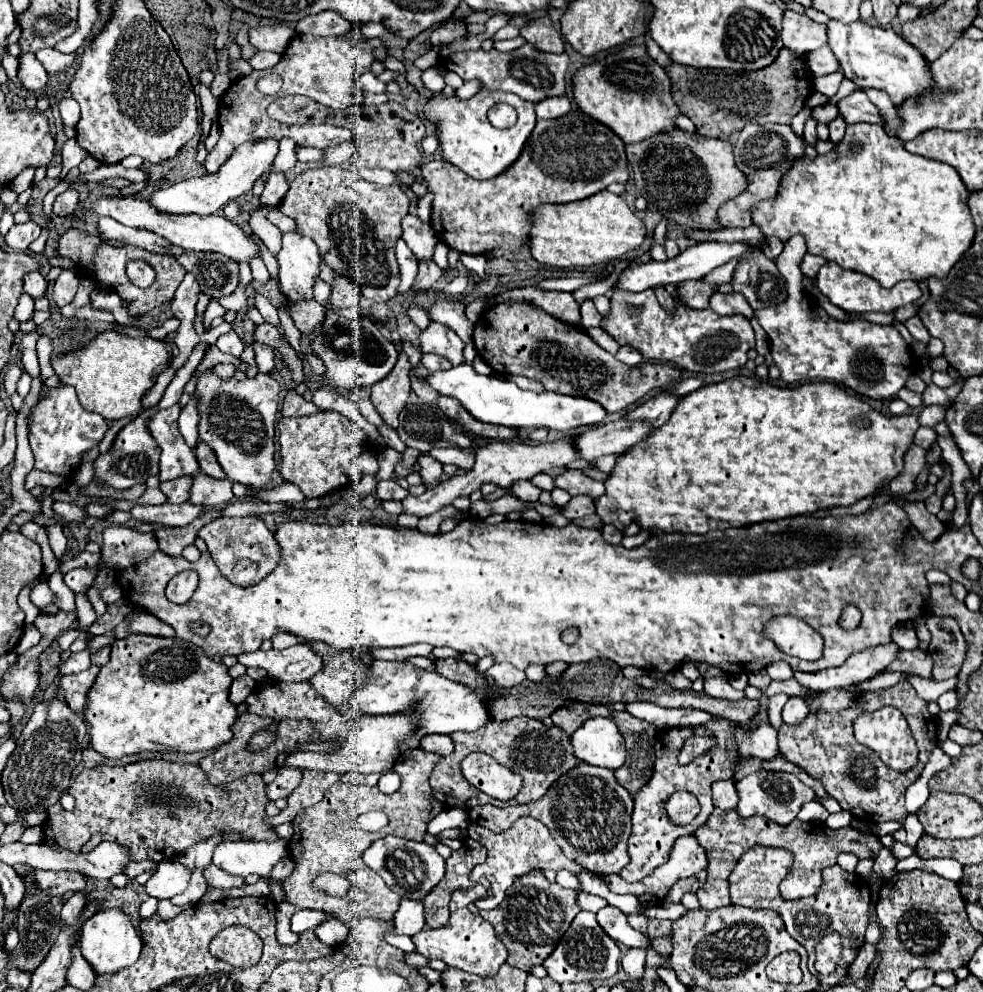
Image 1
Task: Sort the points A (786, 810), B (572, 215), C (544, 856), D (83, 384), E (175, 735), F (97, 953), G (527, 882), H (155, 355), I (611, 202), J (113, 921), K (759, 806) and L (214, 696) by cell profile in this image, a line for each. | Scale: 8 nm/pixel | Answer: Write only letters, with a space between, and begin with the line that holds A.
A K
B I
C
D H
E L
F J
G

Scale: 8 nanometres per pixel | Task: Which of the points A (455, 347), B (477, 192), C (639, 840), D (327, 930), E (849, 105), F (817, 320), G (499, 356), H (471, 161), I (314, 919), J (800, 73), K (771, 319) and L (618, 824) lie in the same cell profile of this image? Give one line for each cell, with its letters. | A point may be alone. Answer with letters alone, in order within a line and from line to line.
A
B
C
D
E
F K
G
H
I
J
L

